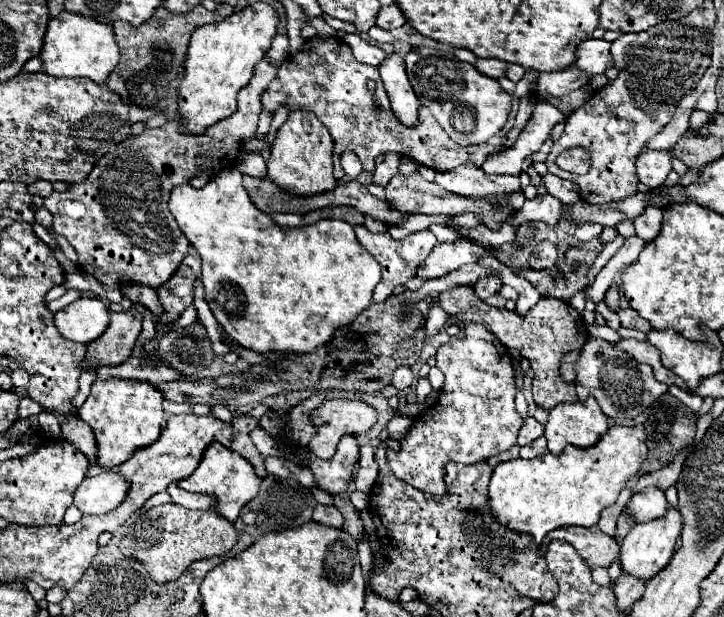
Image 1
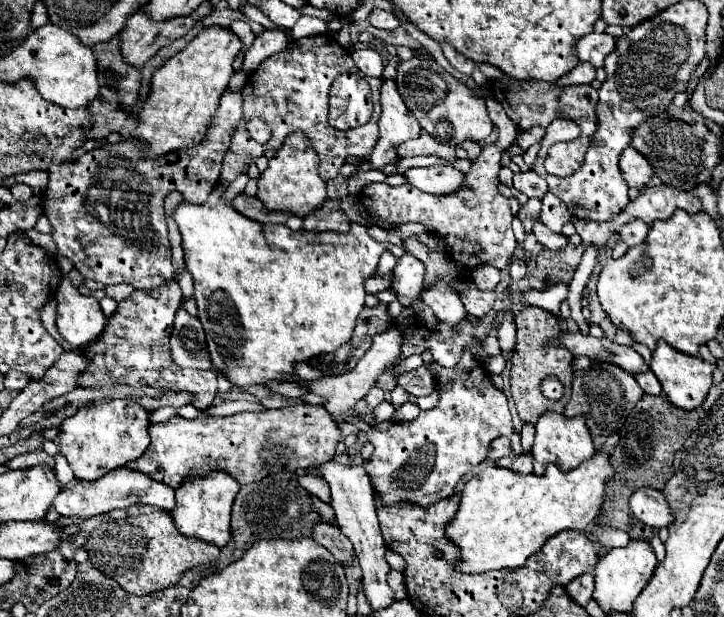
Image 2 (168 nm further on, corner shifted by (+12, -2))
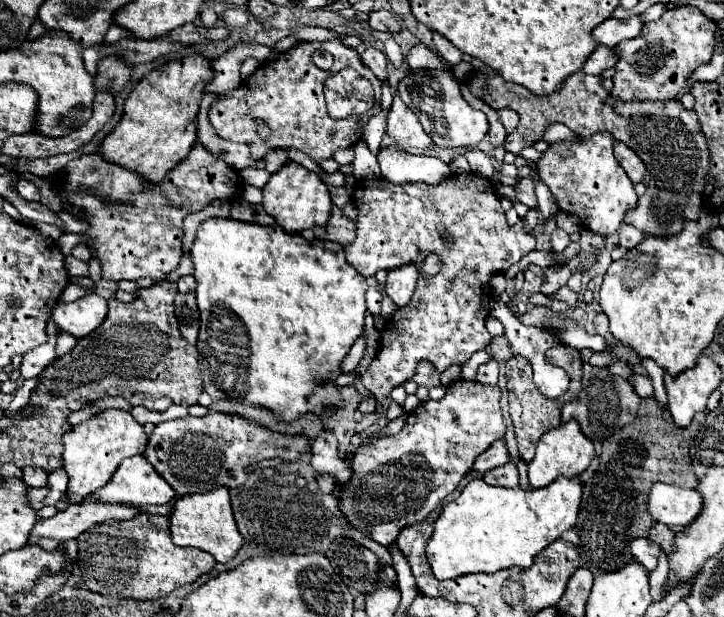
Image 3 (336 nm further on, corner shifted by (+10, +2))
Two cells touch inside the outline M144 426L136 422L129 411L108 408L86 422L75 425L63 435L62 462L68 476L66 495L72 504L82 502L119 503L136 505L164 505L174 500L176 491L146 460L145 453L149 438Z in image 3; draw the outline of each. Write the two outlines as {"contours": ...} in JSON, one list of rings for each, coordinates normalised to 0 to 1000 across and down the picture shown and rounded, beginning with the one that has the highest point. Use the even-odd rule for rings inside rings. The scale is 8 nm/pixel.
{"contours":[[[[149,661],[87,705],[86,749],[94,771],[91,802],[99,817],[112,817],[134,801],[156,773],[170,744],[200,734],[206,710],[199,690],[178,666]]],[[[199,736],[186,741],[170,744],[163,762],[159,763],[152,781],[140,794],[124,807],[119,807],[117,814],[127,815],[164,815],[188,818],[227,818],[240,810],[243,796],[238,788],[224,775],[213,760],[213,755],[202,746]]]]}

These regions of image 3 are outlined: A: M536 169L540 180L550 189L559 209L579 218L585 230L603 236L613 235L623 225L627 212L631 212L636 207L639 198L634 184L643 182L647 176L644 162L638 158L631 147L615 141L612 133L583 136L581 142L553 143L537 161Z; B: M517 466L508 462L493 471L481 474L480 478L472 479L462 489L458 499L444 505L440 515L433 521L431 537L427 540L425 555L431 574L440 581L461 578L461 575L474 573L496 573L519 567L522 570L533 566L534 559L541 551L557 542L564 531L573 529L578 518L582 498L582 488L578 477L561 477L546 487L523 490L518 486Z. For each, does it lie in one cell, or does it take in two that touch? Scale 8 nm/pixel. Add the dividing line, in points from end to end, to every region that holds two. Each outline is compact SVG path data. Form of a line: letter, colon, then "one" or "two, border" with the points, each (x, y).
A: two, border (615, 141), (611, 146), (612, 154), (633, 184)
B: two, border (481, 477), (487, 484), (509, 487), (517, 486)

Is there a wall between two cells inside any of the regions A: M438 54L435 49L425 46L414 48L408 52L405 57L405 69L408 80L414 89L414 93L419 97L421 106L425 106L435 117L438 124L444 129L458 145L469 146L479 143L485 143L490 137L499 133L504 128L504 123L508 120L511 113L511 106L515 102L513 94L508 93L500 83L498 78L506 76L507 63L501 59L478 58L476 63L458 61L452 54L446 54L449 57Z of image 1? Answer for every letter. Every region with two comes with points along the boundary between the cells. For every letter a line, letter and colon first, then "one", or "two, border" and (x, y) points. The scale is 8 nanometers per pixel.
A: two, border (472, 67), (484, 74), (496, 80)

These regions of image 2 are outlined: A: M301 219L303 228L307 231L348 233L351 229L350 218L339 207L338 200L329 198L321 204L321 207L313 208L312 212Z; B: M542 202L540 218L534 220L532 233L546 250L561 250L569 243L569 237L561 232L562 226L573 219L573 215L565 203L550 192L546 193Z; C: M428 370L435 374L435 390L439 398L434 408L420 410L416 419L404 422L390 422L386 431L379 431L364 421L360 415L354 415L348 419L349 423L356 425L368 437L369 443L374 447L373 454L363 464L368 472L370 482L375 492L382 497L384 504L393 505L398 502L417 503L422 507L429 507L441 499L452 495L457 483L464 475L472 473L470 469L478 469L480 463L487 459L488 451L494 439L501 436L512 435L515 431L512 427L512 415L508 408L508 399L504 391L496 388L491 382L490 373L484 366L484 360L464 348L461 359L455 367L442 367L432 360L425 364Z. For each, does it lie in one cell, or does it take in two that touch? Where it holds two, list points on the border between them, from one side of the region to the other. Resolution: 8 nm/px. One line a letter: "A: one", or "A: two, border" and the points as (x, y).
A: one
B: two, border (538, 218), (551, 229), (561, 232)
C: one

